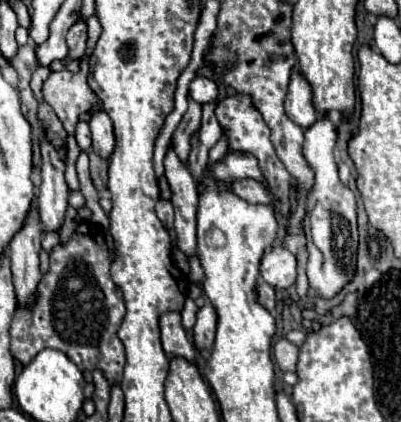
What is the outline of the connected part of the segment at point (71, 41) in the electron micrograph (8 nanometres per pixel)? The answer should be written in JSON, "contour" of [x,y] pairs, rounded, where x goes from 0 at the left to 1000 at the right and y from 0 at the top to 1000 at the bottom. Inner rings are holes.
{"contour":[[[195,47],[165,85],[165,104],[170,104],[170,133],[160,137],[160,152],[170,142],[200,142],[214,123],[214,57],[204,47]]]}

